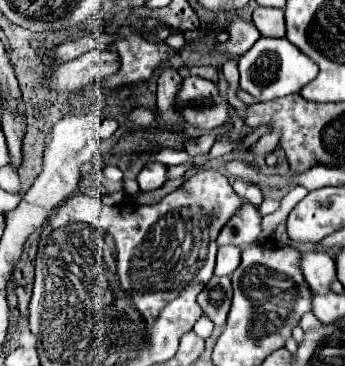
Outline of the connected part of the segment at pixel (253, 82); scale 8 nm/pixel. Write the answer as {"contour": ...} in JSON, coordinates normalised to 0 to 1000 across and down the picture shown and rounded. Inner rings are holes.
{"contour":[[[751,104],[728,137],[693,158],[693,235],[722,251],[745,279],[780,279],[832,257],[867,251],[919,208],[919,175],[855,131],[832,104]]]}

